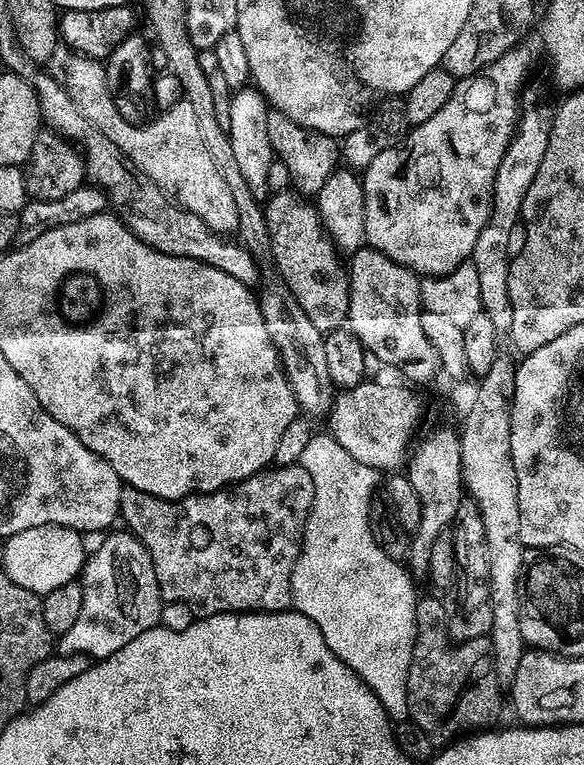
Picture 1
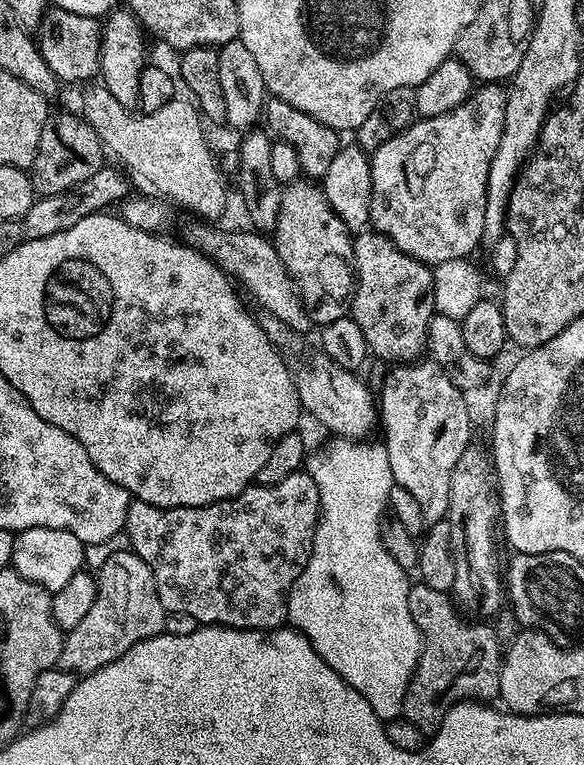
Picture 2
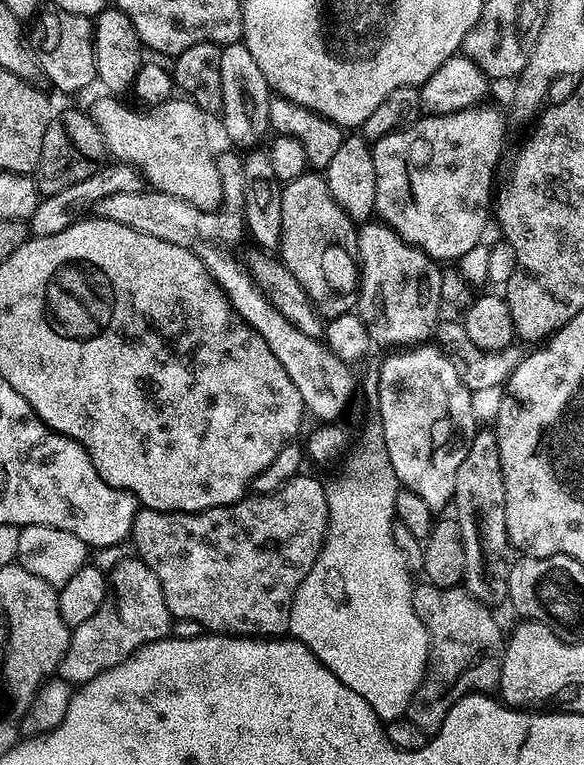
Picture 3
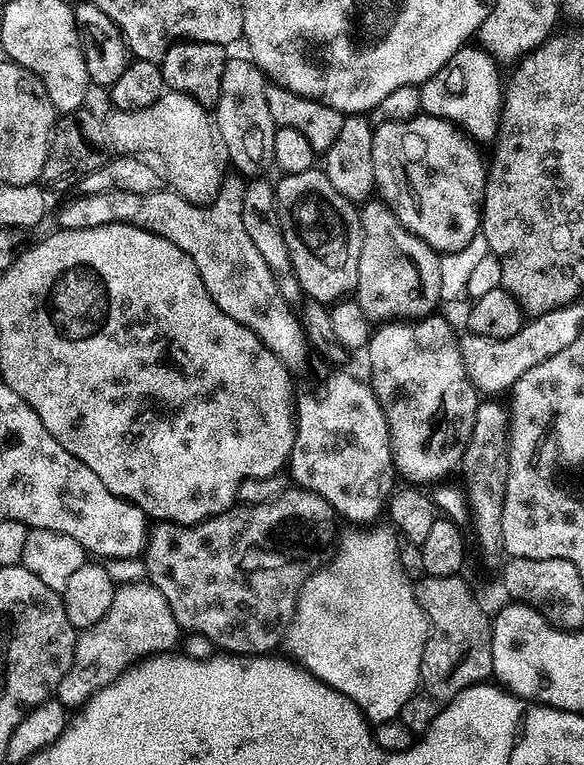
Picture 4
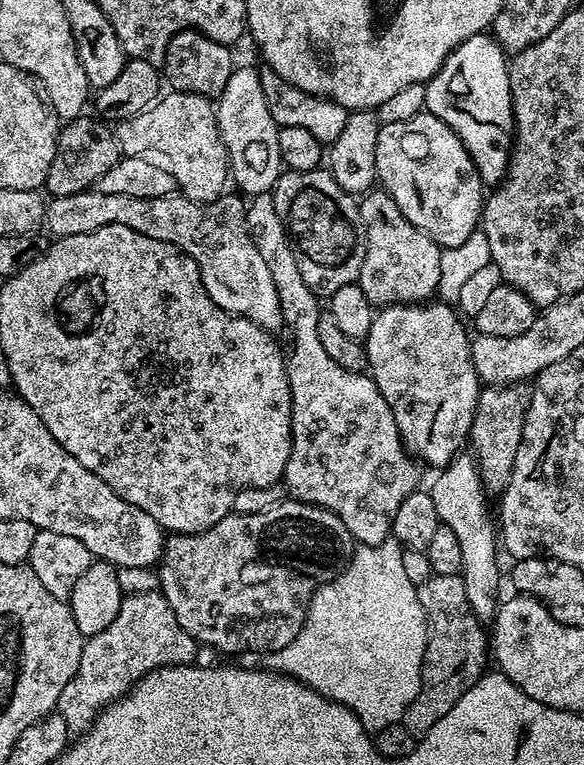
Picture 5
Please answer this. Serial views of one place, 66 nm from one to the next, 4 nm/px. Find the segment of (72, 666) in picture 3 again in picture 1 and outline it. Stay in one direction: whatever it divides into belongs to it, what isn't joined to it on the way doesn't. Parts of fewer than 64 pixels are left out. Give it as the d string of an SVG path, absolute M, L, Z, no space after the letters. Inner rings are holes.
M127 530L115 532L108 534L113 536L105 535L103 537L105 540L93 552L91 549L90 555L84 561L84 570L78 580L82 590L78 622L74 622L74 626L70 626L70 630L59 637L58 652L61 656L86 656L93 661L104 660L110 654L122 650L126 642L138 638L138 634L161 623L162 601L158 590L158 578L150 562L150 554L131 532Z

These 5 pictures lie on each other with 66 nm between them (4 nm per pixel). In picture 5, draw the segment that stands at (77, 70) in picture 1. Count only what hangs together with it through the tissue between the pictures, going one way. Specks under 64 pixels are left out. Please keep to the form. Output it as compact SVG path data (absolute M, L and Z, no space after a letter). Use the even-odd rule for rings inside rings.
M172 90L167 94L161 95L146 111L131 116L129 120L119 121L115 125L114 135L120 144L121 153L124 156L143 158L153 166L166 170L166 174L170 174L170 178L176 180L177 189L186 199L193 200L196 204L213 204L225 195L224 183L228 184L230 180L228 154L219 134L219 126L216 124L216 109L213 101L209 97L189 92Z

